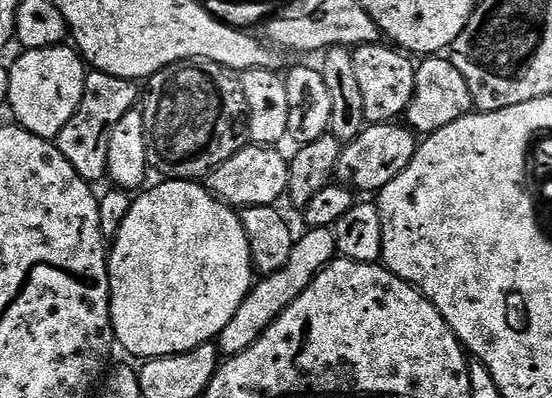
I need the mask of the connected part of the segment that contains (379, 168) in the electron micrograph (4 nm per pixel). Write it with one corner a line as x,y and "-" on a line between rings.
396,121
374,122
366,125
365,130
355,136
355,140
344,143
337,161
336,181
354,192
379,192
391,184
391,180
395,180
395,176
399,176
399,172
411,164
419,145
418,135
408,125
397,125
401,124

